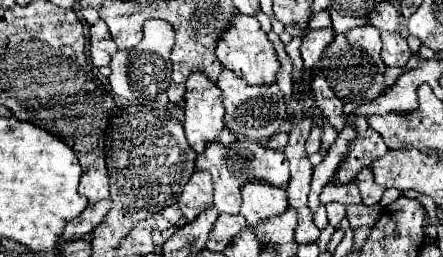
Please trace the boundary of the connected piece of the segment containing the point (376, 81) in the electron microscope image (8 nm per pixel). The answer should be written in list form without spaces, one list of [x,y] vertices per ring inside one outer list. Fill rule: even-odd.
[[[371,24],[359,26],[345,34],[337,34],[335,40],[323,52],[319,68],[325,74],[325,80],[329,82],[335,96],[341,98],[345,104],[355,98],[375,98],[385,88],[383,74],[387,66],[381,60],[381,36],[379,34],[381,34],[379,28]]]

